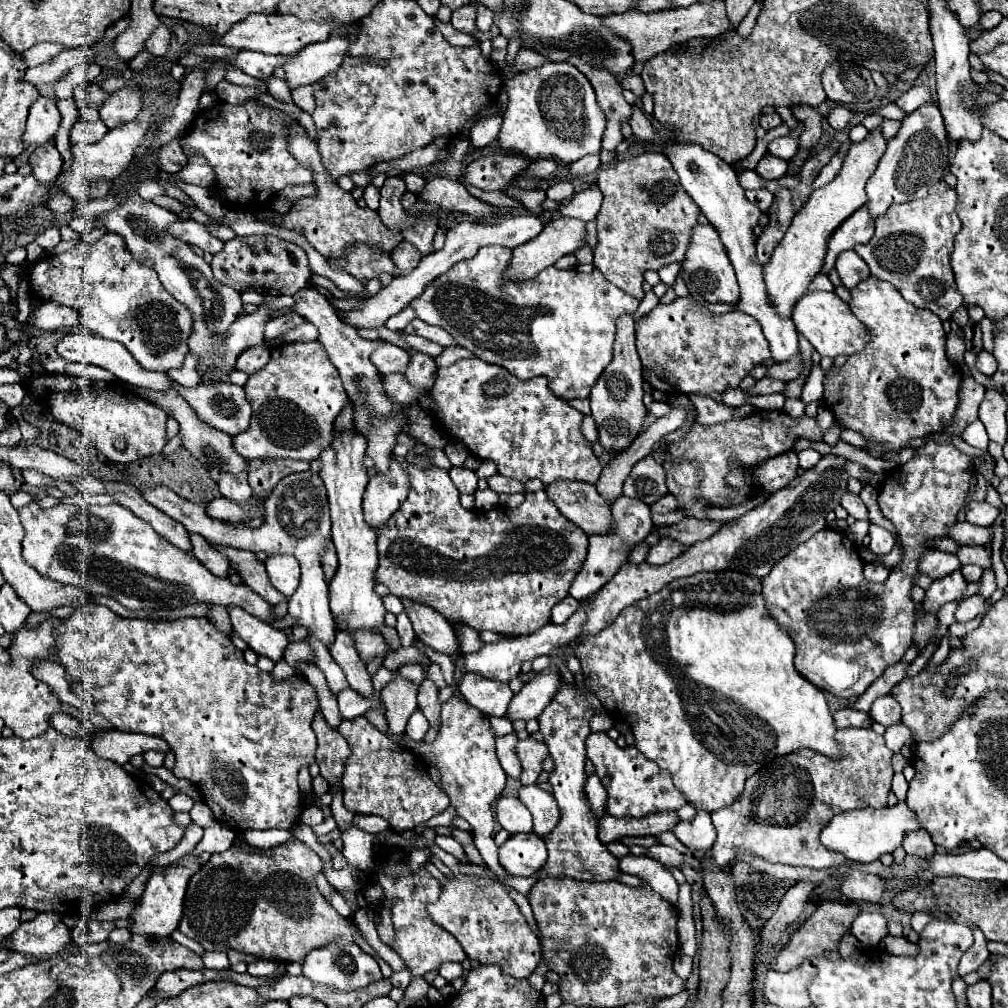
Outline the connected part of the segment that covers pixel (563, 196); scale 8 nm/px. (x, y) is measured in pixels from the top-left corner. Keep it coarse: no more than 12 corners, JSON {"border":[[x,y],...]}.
{"border":[[560,180],[546,191],[550,200],[562,203],[571,199],[574,187]]}

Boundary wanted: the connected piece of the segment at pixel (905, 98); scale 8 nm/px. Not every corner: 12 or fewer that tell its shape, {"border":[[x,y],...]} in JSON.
{"border":[[926,85],[910,87],[896,105],[912,113],[934,99]]}

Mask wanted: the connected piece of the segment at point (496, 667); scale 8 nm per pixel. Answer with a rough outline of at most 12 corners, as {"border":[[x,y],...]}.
{"border":[[586,605],[564,625],[500,639],[462,655],[462,675],[508,683],[520,665],[580,635]]}

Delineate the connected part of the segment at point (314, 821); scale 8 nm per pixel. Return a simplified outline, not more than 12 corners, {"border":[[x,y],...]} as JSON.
{"border":[[310,805],[300,821],[314,827],[324,821],[320,807]]}

